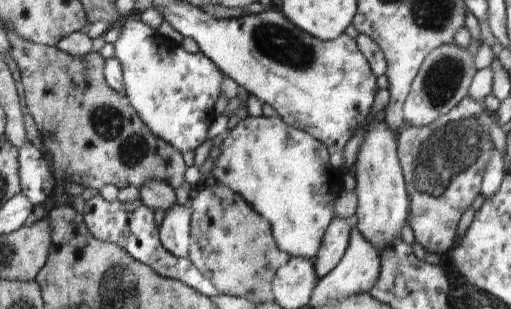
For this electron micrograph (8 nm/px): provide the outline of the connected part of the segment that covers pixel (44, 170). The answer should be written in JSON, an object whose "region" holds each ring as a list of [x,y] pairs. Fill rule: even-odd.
{"region":[[[31,142],[19,147],[22,194],[33,206],[44,204],[55,189],[55,178],[45,155]]]}

